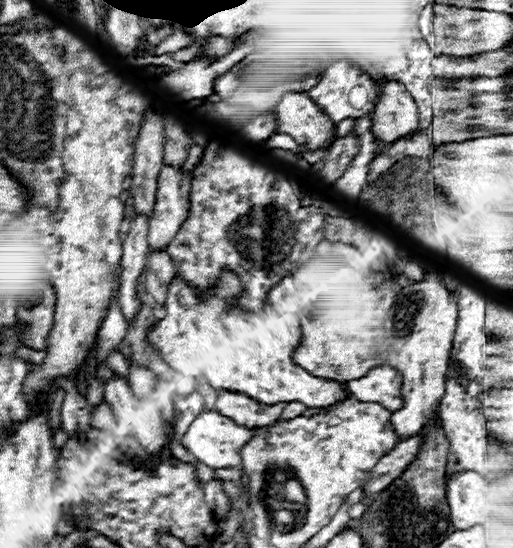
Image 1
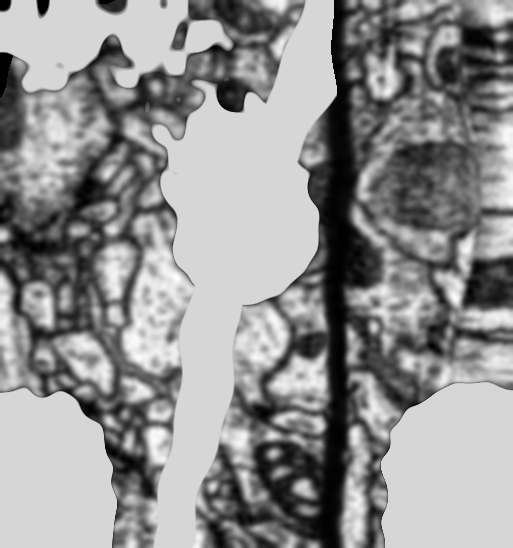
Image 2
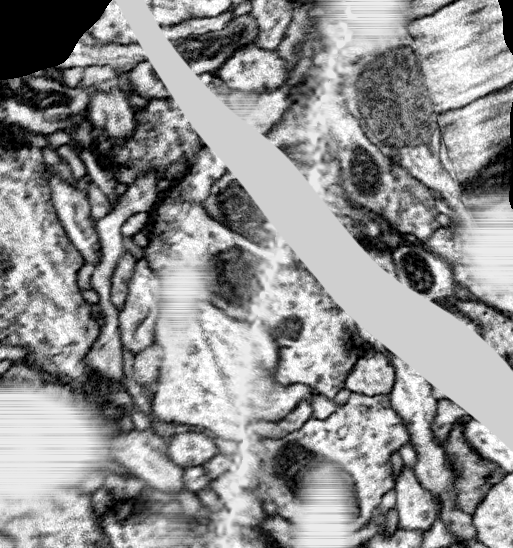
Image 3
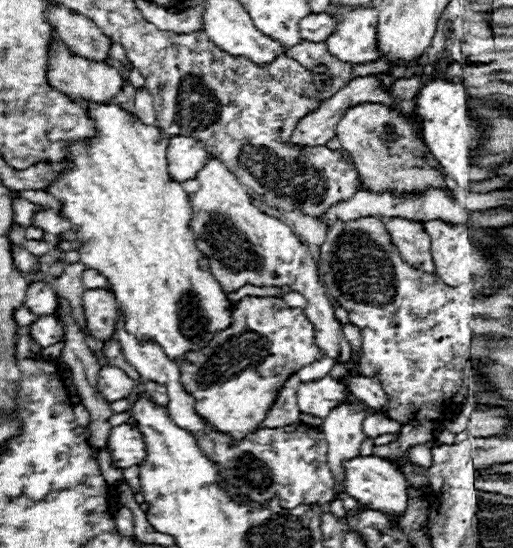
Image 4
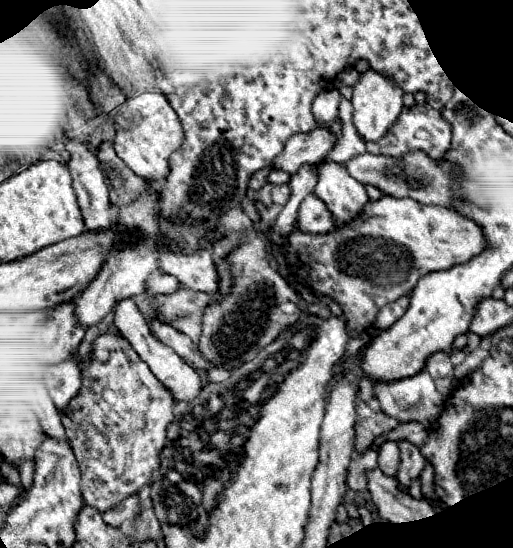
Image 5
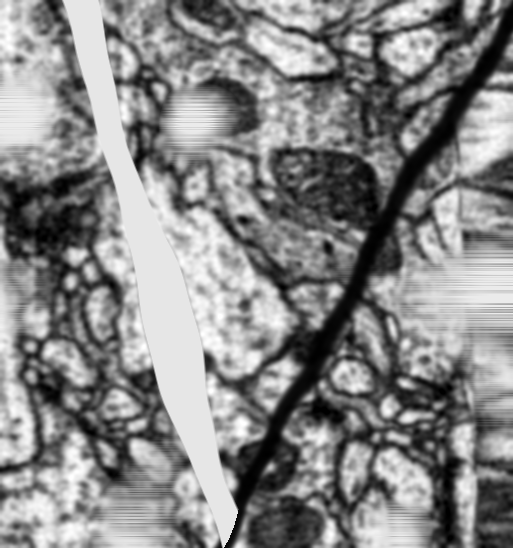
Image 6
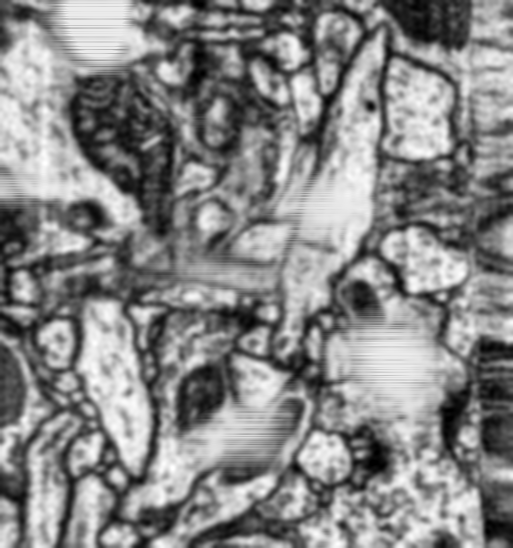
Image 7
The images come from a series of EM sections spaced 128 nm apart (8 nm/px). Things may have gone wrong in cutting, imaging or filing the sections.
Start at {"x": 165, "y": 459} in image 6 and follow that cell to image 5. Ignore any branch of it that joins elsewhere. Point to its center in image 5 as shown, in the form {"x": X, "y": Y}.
{"x": 491, "y": 312}

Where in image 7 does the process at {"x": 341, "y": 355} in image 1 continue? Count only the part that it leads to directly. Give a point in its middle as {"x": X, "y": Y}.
{"x": 198, "y": 418}

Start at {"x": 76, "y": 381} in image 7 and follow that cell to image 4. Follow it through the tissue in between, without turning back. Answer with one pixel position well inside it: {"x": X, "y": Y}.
{"x": 114, "y": 386}

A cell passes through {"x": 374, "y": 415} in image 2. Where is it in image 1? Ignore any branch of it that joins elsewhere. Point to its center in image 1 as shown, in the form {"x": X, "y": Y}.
{"x": 461, "y": 416}

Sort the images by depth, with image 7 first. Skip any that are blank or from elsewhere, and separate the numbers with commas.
7, 5, 4, 6, 2, 3, 1

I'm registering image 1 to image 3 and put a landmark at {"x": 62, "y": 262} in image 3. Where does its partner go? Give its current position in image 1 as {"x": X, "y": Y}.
{"x": 106, "y": 165}

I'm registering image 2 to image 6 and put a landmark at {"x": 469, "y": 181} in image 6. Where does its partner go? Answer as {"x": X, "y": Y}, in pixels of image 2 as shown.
{"x": 492, "y": 214}

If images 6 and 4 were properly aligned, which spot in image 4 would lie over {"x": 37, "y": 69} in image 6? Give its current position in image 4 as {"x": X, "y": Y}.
{"x": 50, "y": 60}

